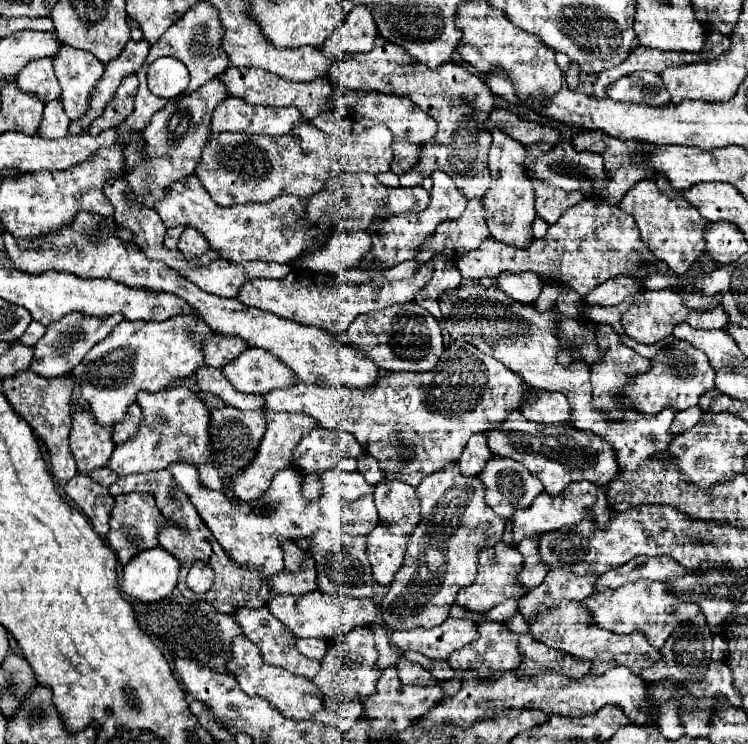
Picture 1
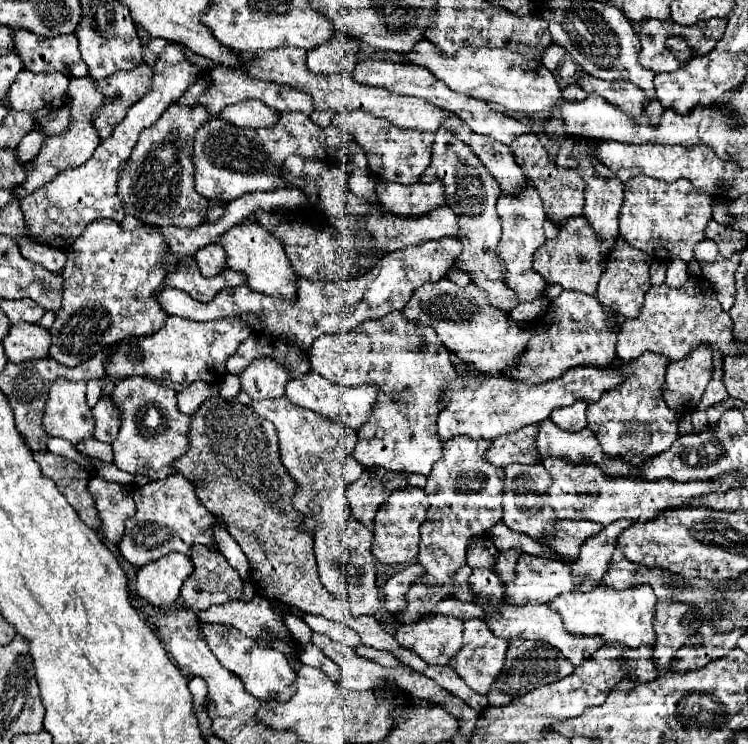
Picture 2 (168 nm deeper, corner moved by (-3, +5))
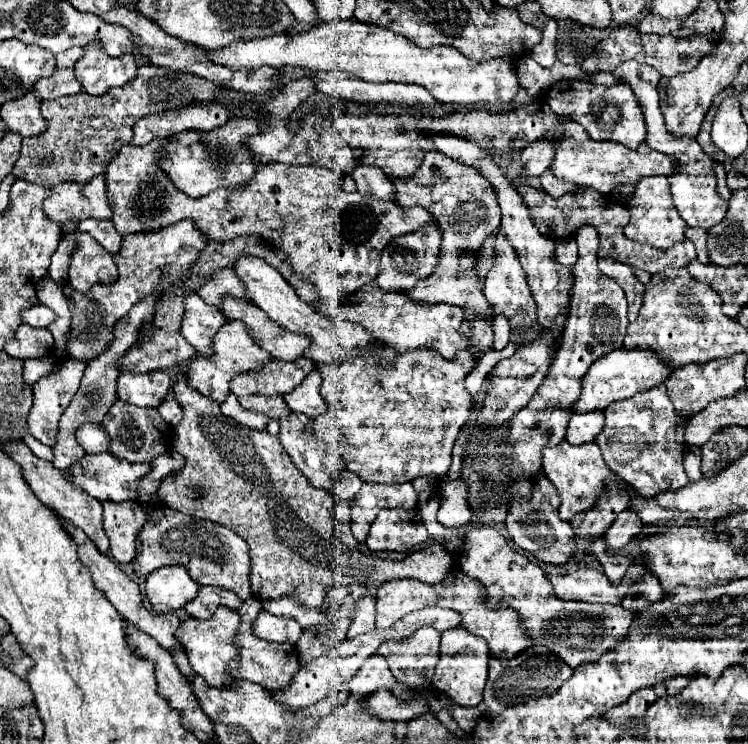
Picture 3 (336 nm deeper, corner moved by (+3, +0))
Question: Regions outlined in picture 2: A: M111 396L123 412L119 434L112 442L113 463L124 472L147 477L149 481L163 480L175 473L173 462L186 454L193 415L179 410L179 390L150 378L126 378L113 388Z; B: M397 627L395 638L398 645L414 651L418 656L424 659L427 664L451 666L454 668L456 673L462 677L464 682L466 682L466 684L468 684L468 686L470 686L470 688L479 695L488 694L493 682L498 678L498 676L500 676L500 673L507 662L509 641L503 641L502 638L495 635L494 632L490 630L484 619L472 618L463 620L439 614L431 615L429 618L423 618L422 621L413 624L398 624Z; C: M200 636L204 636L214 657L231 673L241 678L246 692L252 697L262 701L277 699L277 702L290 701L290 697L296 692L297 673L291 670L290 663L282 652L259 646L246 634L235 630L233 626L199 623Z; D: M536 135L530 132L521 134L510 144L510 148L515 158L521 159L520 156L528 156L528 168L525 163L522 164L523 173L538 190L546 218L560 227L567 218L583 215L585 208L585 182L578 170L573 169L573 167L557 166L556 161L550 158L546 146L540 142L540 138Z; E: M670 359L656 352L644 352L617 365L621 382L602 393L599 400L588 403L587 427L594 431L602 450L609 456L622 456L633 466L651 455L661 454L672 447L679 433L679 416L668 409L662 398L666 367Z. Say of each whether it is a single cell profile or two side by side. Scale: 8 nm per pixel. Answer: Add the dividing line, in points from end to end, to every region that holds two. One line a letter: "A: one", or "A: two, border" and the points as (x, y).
A: one
B: two, border (463, 620), (461, 647), (448, 664)
C: one
D: one
E: one

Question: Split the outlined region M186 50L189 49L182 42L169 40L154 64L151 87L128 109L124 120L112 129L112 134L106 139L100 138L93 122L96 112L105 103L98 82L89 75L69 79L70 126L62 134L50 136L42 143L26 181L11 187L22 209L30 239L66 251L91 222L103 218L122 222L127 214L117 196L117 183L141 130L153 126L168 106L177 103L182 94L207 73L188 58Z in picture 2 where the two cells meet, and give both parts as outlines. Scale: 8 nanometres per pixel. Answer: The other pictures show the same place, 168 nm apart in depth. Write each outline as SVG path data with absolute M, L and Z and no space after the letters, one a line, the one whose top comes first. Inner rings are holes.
M169 40L154 64L151 87L128 109L124 120L112 129L109 138L100 140L94 154L84 164L59 172L50 182L28 195L20 195L21 183L15 183L15 186L11 187L22 209L30 239L66 251L91 222L103 218L122 222L127 214L117 196L117 183L124 163L129 160L138 142L141 130L153 126L168 106L177 103L182 94L186 93L196 81L201 81L207 73L204 68L200 68L188 58L186 50L189 49L182 45L182 42Z
M89 75L70 78L67 94L70 100L70 126L62 134L50 136L42 143L40 153L37 159L33 160L33 166L29 169L26 181L21 183L20 195L31 194L31 191L36 191L38 187L50 182L59 172L81 166L92 157L100 143L101 138L94 127L93 119L105 103L105 97L98 87L98 82Z

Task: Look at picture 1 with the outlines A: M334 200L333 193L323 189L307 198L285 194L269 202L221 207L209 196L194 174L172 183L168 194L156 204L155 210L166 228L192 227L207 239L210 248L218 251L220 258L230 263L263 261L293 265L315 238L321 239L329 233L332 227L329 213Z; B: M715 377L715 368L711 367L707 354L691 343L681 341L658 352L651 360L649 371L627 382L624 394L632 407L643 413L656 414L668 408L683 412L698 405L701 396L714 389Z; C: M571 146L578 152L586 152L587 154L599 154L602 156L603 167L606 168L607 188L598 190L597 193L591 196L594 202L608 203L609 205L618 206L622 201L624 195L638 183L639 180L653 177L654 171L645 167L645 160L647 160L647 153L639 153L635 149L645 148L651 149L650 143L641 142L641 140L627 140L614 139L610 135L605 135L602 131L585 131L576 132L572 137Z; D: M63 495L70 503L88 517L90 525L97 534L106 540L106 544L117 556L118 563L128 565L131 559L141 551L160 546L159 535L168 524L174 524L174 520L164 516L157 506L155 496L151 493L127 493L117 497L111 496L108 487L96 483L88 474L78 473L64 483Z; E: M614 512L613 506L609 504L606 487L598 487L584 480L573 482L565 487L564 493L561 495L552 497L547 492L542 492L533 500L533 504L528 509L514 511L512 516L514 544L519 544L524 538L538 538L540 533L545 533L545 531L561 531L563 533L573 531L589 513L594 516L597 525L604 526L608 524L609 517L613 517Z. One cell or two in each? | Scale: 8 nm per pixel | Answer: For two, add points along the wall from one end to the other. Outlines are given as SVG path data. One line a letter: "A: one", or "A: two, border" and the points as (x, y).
A: one
B: one
C: one
D: two, border (114, 498), (108, 520), (109, 529), (105, 537)
E: one

